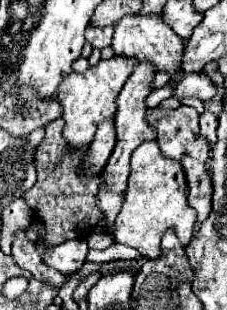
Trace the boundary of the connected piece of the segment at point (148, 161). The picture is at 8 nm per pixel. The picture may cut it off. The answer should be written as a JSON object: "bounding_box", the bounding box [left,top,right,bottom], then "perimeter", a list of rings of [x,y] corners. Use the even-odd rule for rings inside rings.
{"bounding_box":[115,141,195,259],"perimeter":[[[157,141],[143,143],[131,155],[131,173],[125,191],[125,199],[121,211],[115,219],[117,243],[125,243],[135,247],[145,259],[157,259],[161,255],[161,237],[167,229],[173,229],[179,237],[179,243],[187,247],[193,225],[195,211],[187,203],[187,183],[181,167],[173,163],[173,159],[165,159],[157,147]]]}

